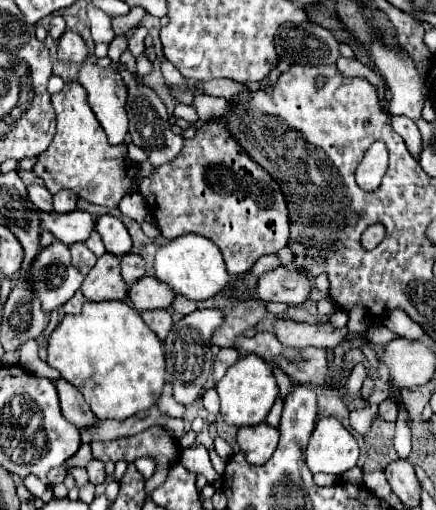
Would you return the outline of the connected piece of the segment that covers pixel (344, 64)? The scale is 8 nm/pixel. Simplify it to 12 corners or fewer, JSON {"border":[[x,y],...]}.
{"border":[[339,57],[337,69],[345,77],[365,77],[385,98],[386,85],[359,59]]}

